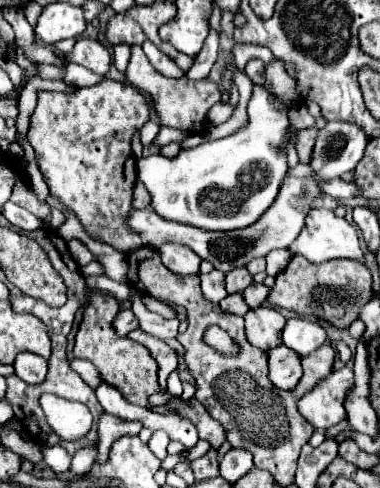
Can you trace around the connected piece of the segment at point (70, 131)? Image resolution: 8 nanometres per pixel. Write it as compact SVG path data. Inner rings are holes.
M102 79L94 87L78 89L74 95L38 91L38 103L30 115L30 127L26 133L36 151L36 161L50 187L50 193L78 215L92 239L108 243L122 253L142 245L138 235L126 227L126 215L132 211L132 167L136 165L134 153L130 151L130 139L138 129L142 129L142 125L148 121L148 115L148 101L138 89L130 87L128 83Z

